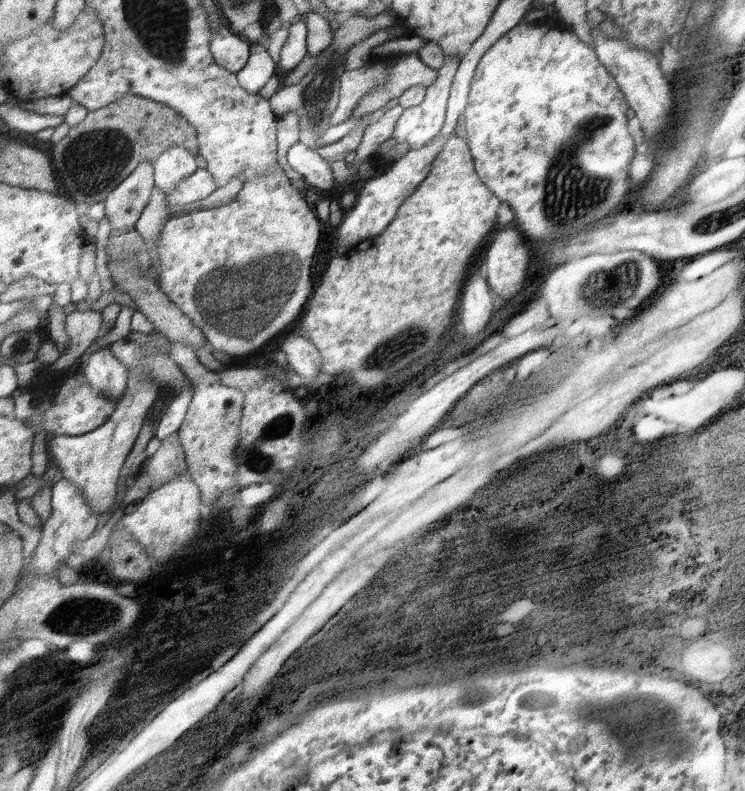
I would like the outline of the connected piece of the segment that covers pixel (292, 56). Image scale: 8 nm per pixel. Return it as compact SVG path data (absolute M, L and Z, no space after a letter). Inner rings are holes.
M299 20L297 24L291 24L289 28L289 38L285 46L281 48L281 60L279 66L281 70L297 70L301 62L309 56L309 36L307 36L307 24Z

